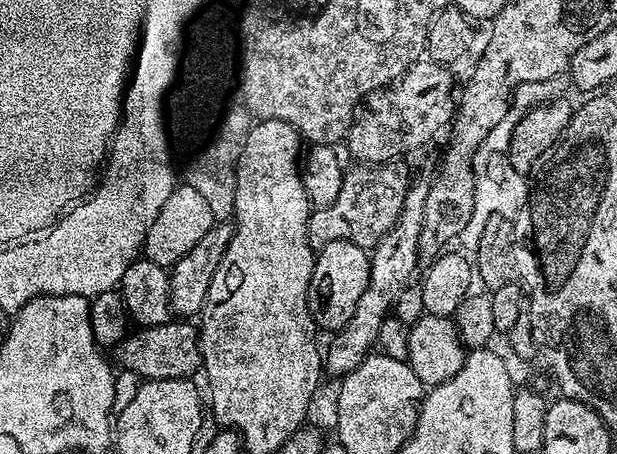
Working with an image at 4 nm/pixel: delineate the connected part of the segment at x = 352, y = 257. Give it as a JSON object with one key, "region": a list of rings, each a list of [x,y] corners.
{"region":[[[330,241],[330,245],[315,252],[316,264],[312,270],[312,280],[308,286],[308,308],[317,328],[337,333],[354,317],[358,299],[366,293],[370,281],[372,260],[369,252],[350,241]]]}

